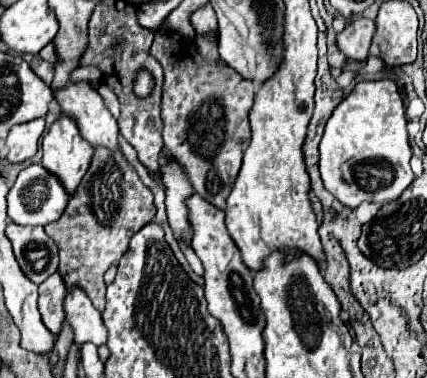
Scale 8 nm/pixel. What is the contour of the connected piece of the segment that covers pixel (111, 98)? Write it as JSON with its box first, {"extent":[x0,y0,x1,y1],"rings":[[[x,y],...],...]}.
{"extent":[98,82,118,118],"rings":[[[100,82],[98,92],[100,92],[100,96],[104,98],[104,104],[106,104],[106,108],[110,110],[110,114],[112,114],[114,118],[118,118],[118,98],[116,98],[116,94],[114,94],[114,92],[108,88],[108,84],[104,84],[104,82]]]}

